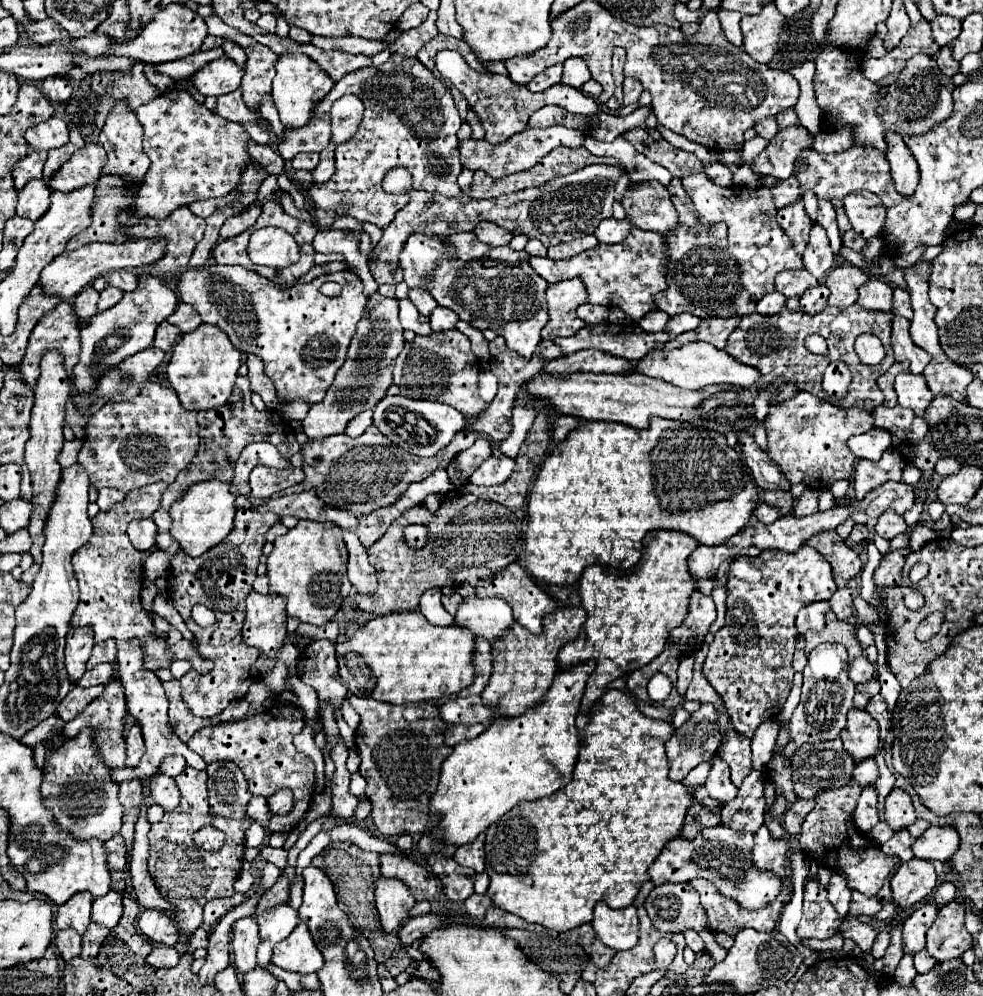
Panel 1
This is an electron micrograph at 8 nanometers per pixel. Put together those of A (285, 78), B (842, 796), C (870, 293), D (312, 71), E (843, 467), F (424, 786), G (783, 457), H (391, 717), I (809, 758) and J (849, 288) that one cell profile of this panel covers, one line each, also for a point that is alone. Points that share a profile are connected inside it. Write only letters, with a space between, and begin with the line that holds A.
A D
B
C
E G
F H
I
J

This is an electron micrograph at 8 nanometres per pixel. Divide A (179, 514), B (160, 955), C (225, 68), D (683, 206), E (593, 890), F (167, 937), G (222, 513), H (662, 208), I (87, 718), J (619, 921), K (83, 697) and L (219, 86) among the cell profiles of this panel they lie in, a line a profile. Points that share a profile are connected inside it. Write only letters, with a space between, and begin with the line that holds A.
A G
B
C L
D
E
F
H
I
J
K

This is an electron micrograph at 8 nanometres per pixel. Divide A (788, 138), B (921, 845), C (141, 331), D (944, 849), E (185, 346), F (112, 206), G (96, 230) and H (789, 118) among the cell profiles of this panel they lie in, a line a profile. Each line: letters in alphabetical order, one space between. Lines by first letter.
A
B D
C
E
F G
H

